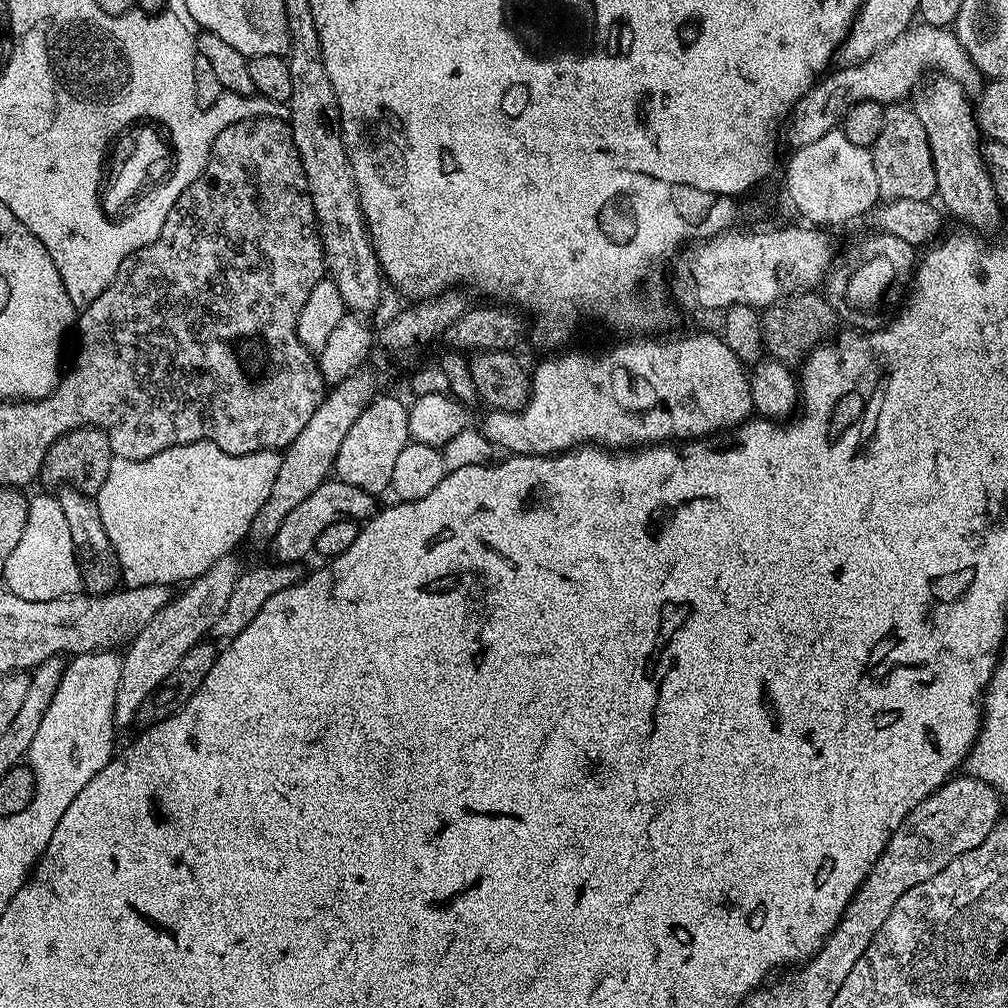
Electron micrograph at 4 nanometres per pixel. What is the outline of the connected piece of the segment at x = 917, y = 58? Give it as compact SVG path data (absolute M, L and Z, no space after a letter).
M923 22L917 23L905 29L904 33L886 46L882 46L882 50L878 50L870 58L849 63L844 66L848 68L840 69L833 76L825 75L824 81L821 79L813 83L812 89L794 105L791 117L787 121L789 149L795 150L802 146L810 146L810 142L818 142L818 138L833 131L843 121L844 115L858 102L873 100L887 106L907 101L921 79L920 71L927 64L933 64L939 75L957 80L965 90L971 90L982 80L974 62L958 42L955 31L935 28Z

